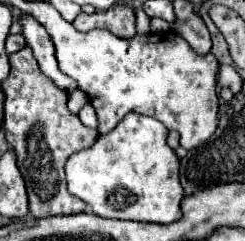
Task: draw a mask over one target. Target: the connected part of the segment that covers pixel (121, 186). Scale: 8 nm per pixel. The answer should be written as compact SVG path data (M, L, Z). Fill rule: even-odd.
M129 113L109 135L101 135L97 143L69 157L65 165L69 193L85 201L91 211L105 219L173 223L181 219L179 203L183 187L179 183L179 159L167 145L167 129L161 121Z

